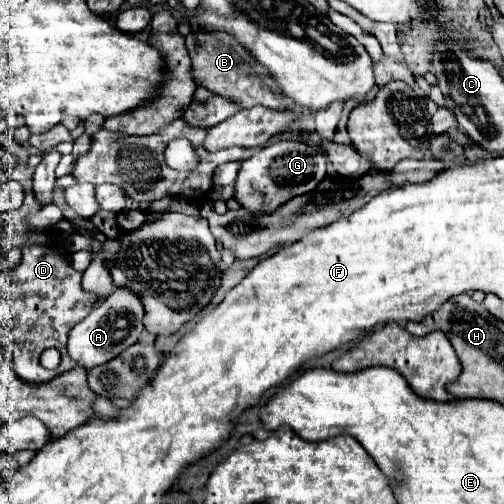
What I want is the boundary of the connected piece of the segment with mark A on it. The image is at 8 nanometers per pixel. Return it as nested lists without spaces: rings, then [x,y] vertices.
[[[114,288],[114,292],[106,300],[102,300],[80,324],[76,324],[70,330],[70,336],[68,336],[70,358],[86,370],[102,366],[102,362],[116,358],[128,346],[138,342],[144,330],[142,318],[144,318],[144,308],[142,308],[140,298],[128,288]]]

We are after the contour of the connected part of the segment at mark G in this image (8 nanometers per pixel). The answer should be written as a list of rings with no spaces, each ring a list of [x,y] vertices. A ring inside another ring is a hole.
[[[276,142],[244,160],[234,184],[234,198],[250,212],[270,214],[288,198],[312,192],[326,176],[326,156],[302,142]]]

